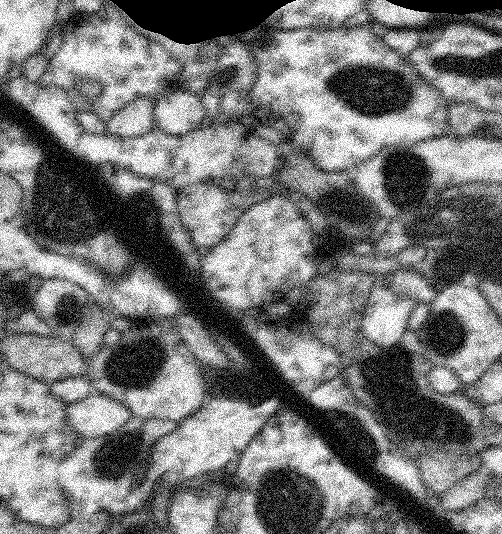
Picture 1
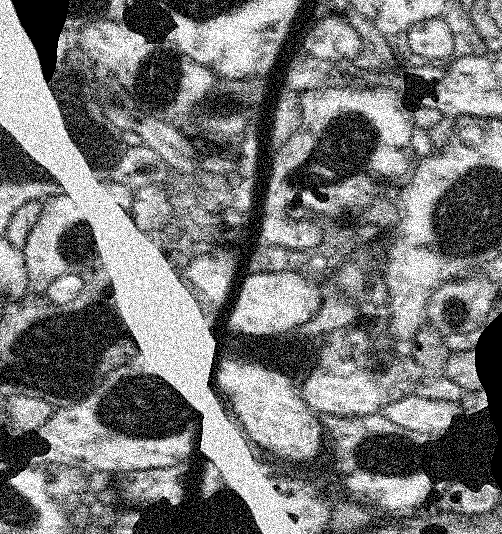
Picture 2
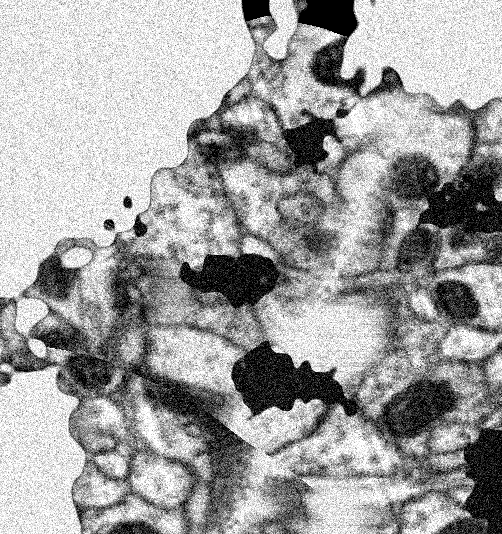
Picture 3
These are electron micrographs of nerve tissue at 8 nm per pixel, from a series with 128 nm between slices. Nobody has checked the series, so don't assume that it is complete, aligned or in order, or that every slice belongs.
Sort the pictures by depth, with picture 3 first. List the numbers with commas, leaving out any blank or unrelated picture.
3, 2, 1

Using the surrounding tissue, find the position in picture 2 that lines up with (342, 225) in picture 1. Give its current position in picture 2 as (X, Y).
(213, 129)

